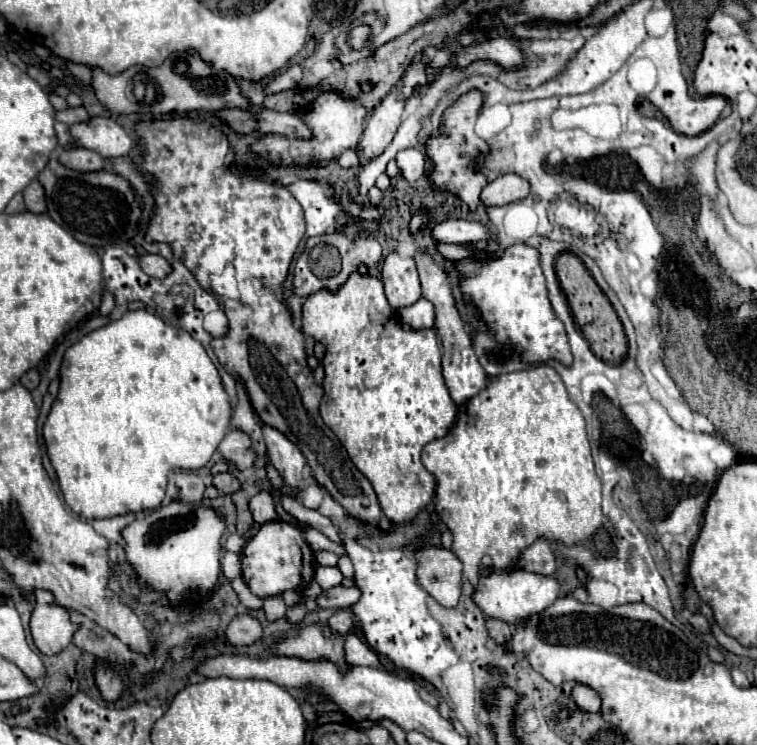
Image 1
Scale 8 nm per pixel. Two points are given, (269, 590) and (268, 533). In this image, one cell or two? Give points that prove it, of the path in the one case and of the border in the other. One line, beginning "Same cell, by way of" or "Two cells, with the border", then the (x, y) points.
Same cell, by way of (264, 559)

